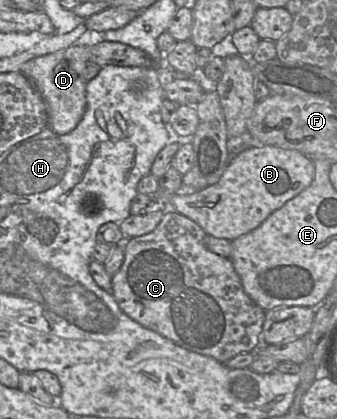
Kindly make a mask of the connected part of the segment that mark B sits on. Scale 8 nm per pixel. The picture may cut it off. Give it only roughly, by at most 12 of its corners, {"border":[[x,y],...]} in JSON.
{"border":[[249,142],[217,183],[168,205],[233,241],[314,179],[296,150]]}

